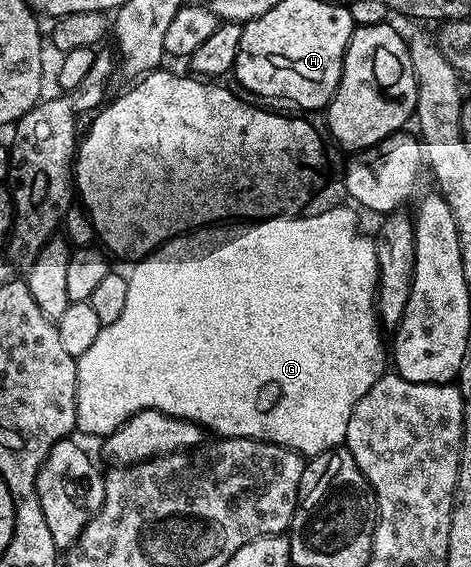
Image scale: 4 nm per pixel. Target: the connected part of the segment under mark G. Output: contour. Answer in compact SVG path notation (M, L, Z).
M337 205L334 209L325 209L322 213L315 214L314 217L305 217L309 215L267 217L264 219L253 219L248 223L229 223L224 227L202 227L182 236L173 237L171 240L166 241L158 252L140 258L134 264L137 266L134 267L133 273L130 272L128 274L127 304L123 306L123 312L119 315L119 319L115 319L115 323L110 325L103 325L99 331L99 336L95 338L95 343L91 343L91 348L83 351L83 355L77 358L77 429L80 432L90 433L91 436L98 437L98 439L104 439L116 431L129 417L134 417L136 413L144 409L154 409L155 411L163 411L172 417L182 417L188 421L193 421L196 425L204 427L208 432L210 429L213 435L218 438L246 437L247 439L259 439L260 441L294 449L295 452L309 459L328 449L338 448L347 435L347 423L351 423L351 411L355 411L359 399L363 399L363 395L367 395L367 391L371 391L371 387L375 387L375 383L385 376L387 372L387 345L386 342L385 345L381 342L383 333L379 328L377 319L377 256L373 246L374 238L372 236L364 237L361 234L361 229L357 226L358 210L356 208L353 209L344 209L343 206Z

